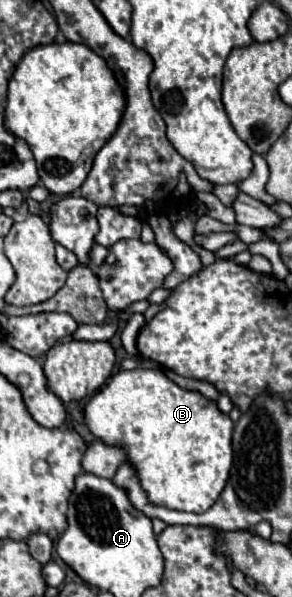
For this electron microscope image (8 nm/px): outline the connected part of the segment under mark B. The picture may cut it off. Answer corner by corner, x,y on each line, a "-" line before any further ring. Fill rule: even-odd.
135,368
121,370
111,376
111,380
87,402
85,422
99,440
107,444
125,444
129,448
129,460
137,466
151,504
183,512
205,512
217,502
227,484
233,462
233,420
217,408
215,400
205,398
199,392
179,388
161,370

